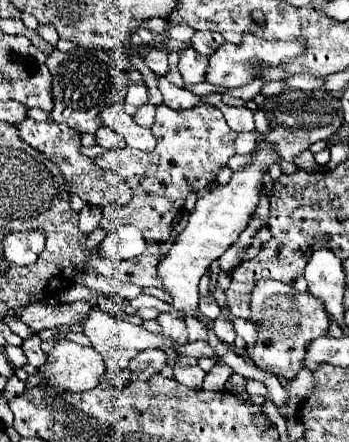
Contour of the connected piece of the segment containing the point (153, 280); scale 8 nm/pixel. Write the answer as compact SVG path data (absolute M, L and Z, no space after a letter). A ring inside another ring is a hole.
M160 104L156 106L156 122L152 126L152 134L156 136L156 148L152 152L140 152L124 146L106 150L102 156L92 160L96 166L110 170L126 180L132 190L130 204L110 204L102 208L102 230L108 234L122 224L138 226L146 240L146 250L140 256L122 262L92 256L88 260L88 268L94 274L132 282L140 288L156 287L165 291L157 274L158 262L164 258L159 247L170 238L170 224L176 214L180 214L186 196L190 192L202 190L202 186L212 184L218 170L226 166L230 156L236 154L236 132L228 128L222 112L210 104L198 104L188 110L172 110L166 104Z

